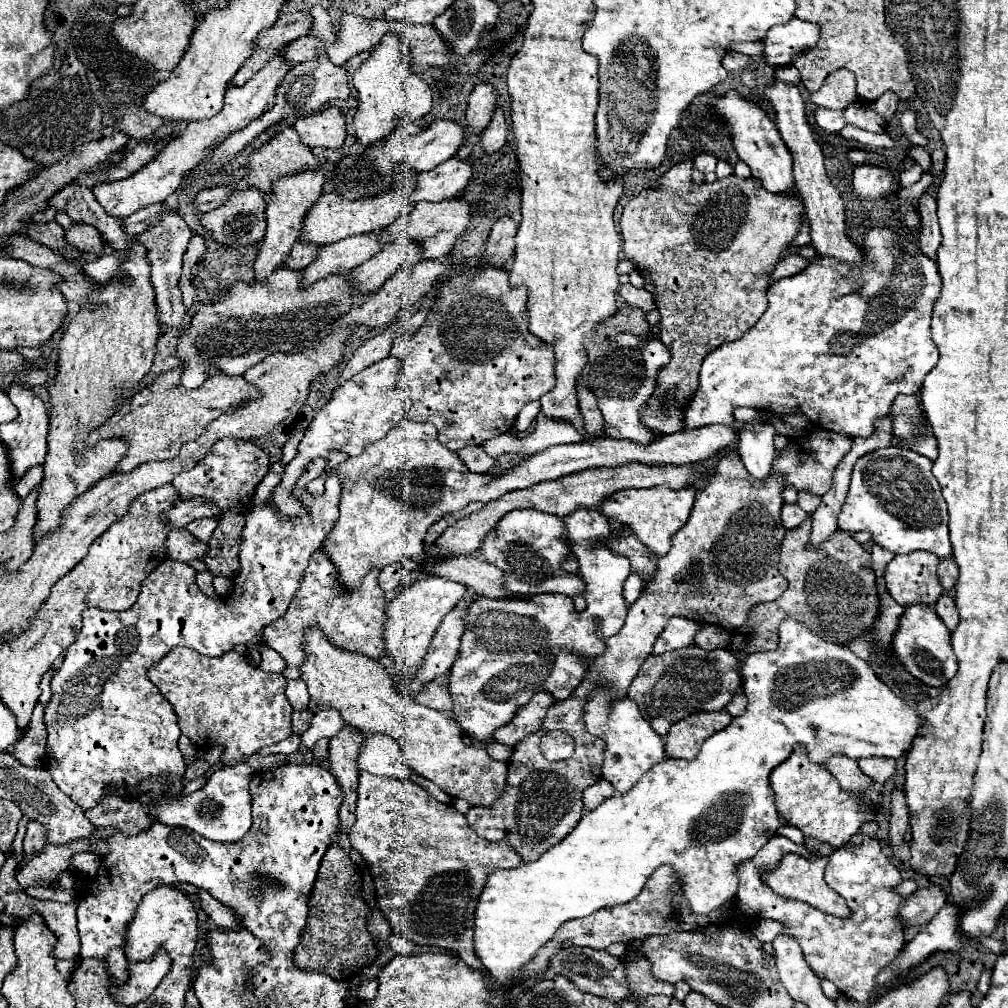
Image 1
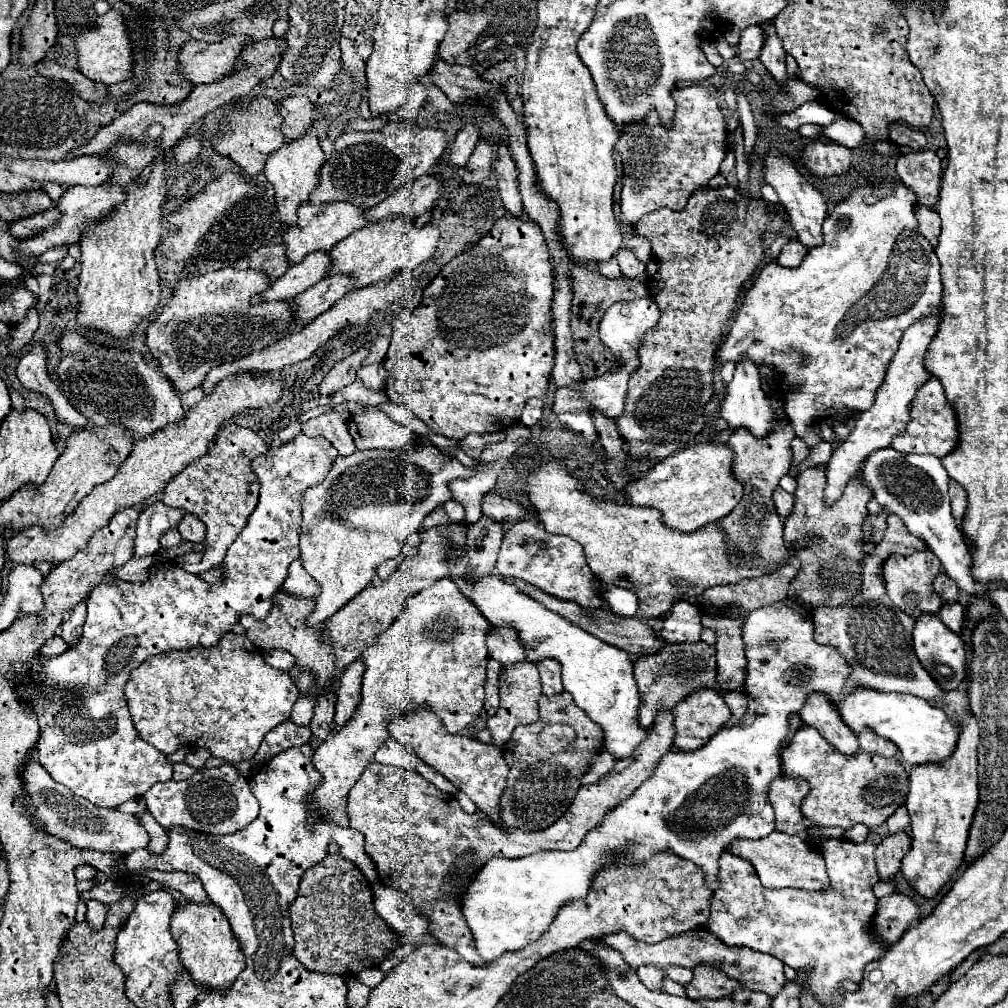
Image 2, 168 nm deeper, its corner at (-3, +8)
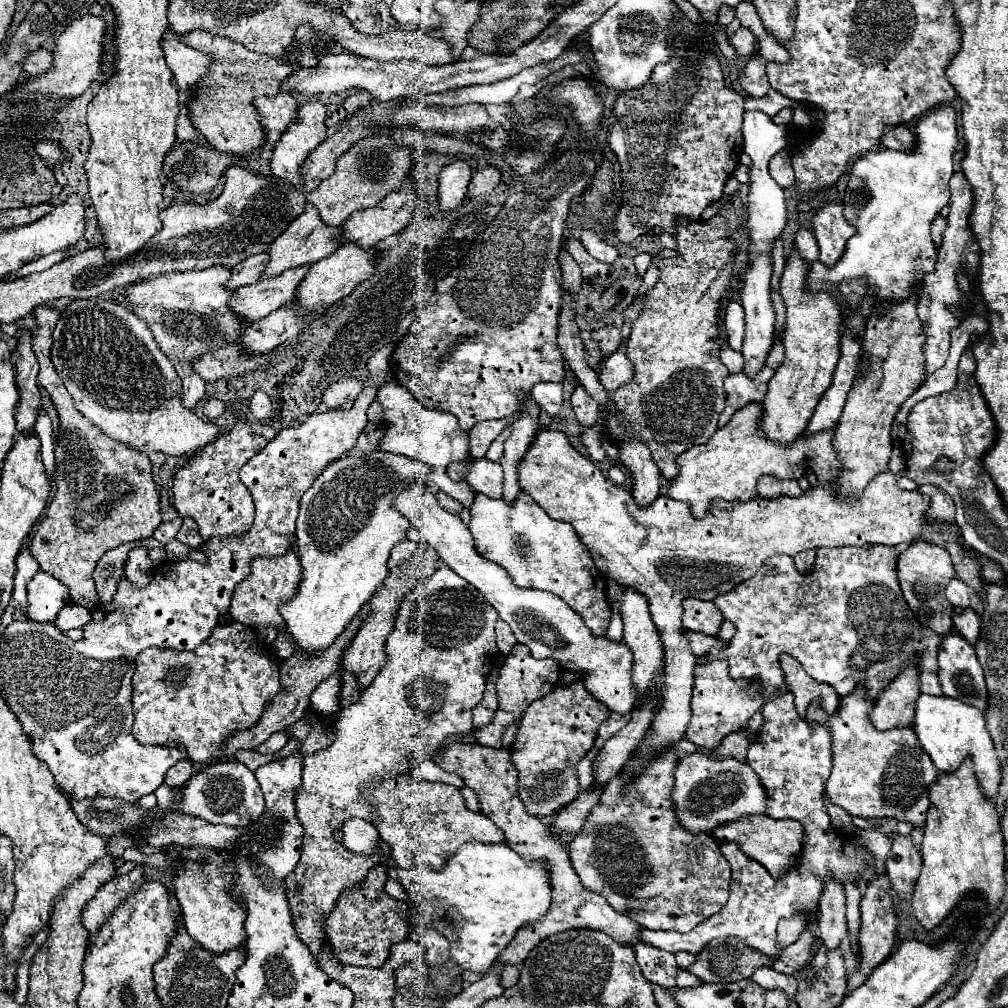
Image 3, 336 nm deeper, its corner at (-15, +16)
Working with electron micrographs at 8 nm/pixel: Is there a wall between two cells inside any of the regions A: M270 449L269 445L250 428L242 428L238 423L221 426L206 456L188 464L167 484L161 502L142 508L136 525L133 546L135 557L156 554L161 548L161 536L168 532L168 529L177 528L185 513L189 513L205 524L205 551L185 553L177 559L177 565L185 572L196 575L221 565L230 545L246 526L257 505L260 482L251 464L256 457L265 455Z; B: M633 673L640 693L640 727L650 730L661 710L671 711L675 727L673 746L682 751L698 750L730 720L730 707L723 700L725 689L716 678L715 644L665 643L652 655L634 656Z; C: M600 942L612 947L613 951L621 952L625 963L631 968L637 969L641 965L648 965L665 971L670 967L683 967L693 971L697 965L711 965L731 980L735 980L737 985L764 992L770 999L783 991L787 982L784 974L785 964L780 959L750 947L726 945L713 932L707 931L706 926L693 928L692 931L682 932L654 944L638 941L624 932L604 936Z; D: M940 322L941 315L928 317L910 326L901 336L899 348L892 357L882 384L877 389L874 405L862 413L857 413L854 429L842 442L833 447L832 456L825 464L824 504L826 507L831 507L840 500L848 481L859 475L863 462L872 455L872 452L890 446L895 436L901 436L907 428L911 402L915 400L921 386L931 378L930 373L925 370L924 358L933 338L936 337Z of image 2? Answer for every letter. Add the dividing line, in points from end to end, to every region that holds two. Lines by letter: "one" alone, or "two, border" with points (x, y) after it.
A: two, border (161, 501), (168, 506), (180, 507), (185, 512)
B: two, border (722, 693), (713, 689), (701, 688), (690, 693), (670, 710)
C: one
D: one

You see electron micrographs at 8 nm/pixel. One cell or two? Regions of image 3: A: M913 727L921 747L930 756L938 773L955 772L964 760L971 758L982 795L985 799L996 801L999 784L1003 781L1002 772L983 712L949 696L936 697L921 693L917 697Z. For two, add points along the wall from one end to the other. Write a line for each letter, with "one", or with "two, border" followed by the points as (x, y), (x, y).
A: one

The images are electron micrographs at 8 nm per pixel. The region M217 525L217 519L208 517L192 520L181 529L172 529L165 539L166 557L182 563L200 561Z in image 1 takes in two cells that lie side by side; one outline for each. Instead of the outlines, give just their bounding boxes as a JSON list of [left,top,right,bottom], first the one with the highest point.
[[187,517,219,543],[165,527,208,562]]

